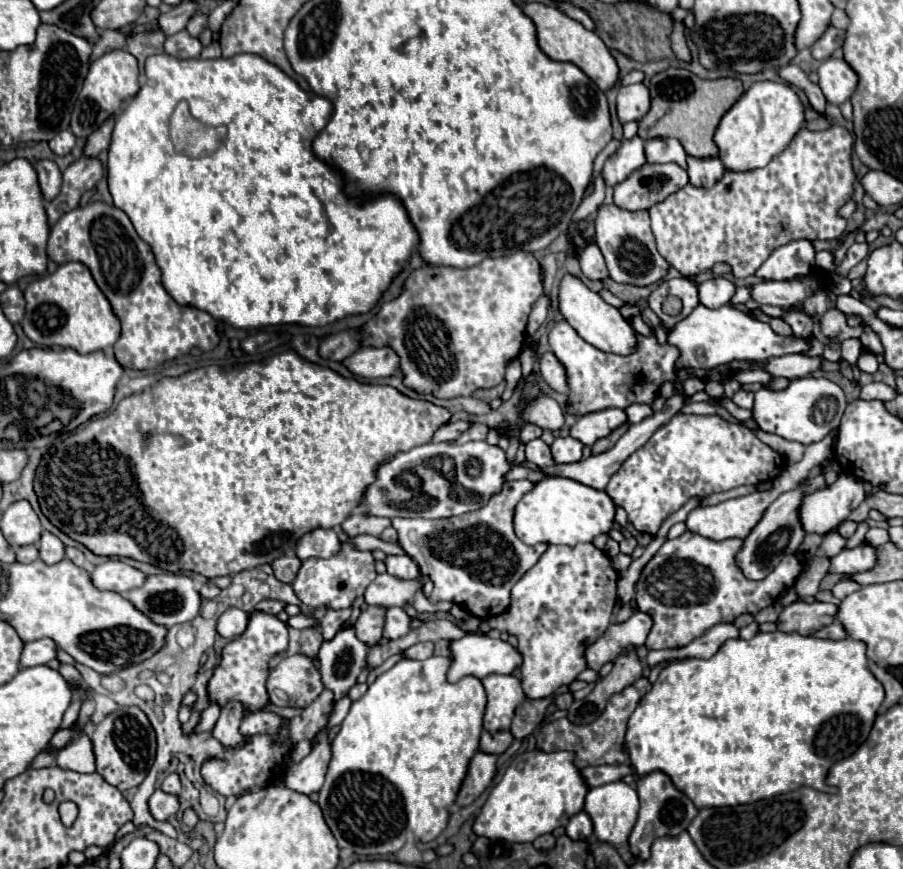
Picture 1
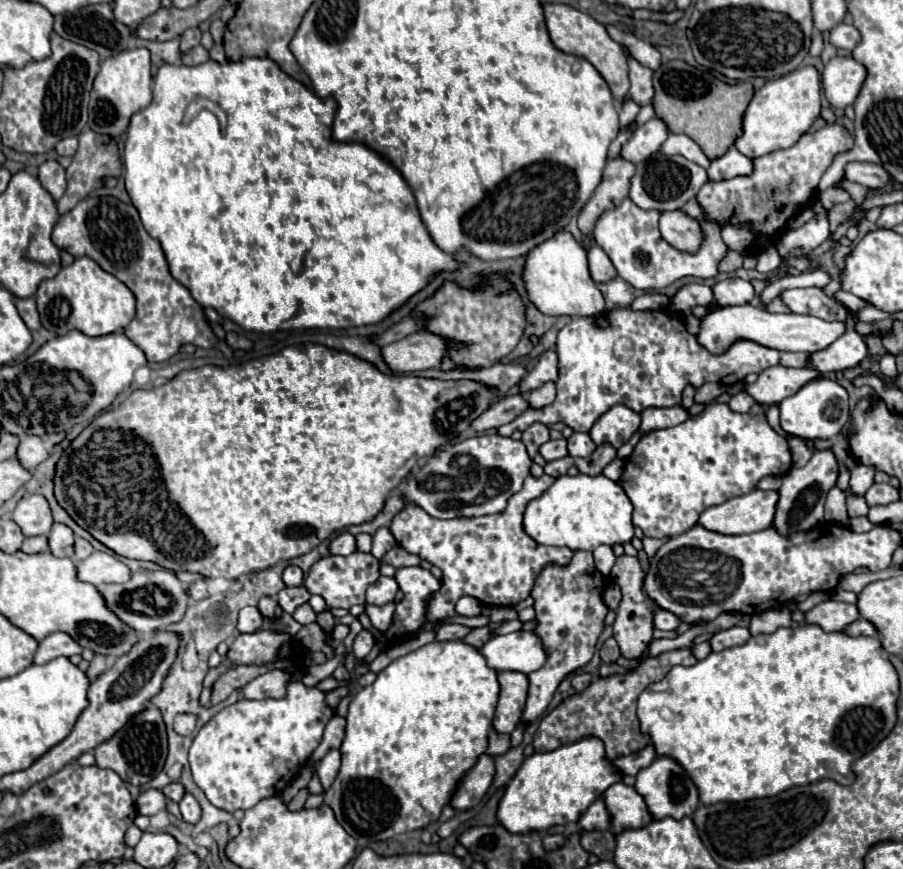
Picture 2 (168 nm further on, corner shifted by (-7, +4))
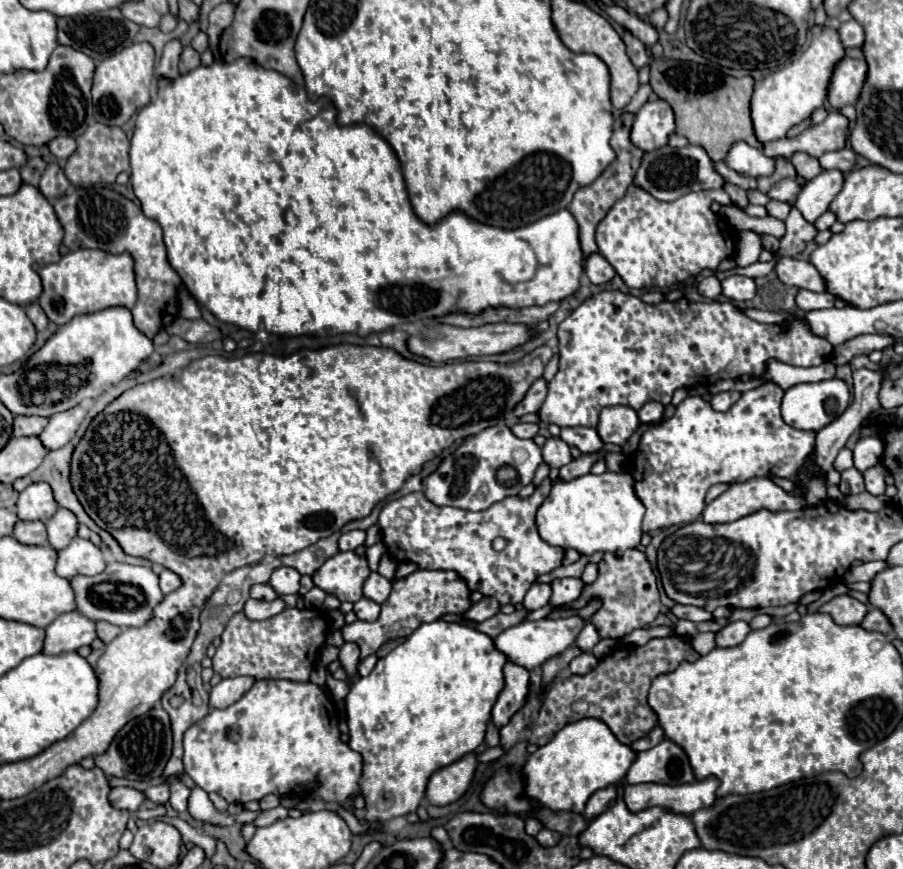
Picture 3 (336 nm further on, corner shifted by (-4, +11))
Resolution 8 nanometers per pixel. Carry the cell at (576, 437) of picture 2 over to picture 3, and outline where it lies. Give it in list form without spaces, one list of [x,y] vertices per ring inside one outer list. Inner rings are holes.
[[[564,427],[562,435],[560,435],[570,447],[578,447],[582,453],[592,453],[596,449],[600,449],[602,439],[598,437],[596,429],[592,427]]]

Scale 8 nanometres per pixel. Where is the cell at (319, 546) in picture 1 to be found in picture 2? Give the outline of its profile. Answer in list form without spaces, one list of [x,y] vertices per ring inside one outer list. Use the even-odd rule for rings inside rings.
[[[349,532],[339,534],[339,536],[331,542],[329,550],[331,550],[331,554],[339,554],[339,556],[349,556],[349,554],[353,554],[353,552],[357,550],[355,536],[353,536],[353,534],[349,534]]]

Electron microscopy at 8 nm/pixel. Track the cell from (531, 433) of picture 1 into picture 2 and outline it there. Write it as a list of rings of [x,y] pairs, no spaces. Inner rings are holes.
[[[531,424],[525,432],[523,432],[523,444],[527,446],[529,456],[533,458],[539,450],[541,444],[545,444],[549,440],[549,428],[545,424]]]

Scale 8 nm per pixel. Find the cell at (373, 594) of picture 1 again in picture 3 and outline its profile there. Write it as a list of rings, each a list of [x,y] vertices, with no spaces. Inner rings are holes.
[[[370,573],[370,577],[364,583],[364,595],[376,603],[384,603],[390,595],[390,589],[392,589],[392,583],[380,573]]]

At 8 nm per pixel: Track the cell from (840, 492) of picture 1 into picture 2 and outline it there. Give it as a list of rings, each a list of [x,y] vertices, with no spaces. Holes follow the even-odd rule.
[[[857,464],[851,470],[851,492],[863,496],[867,492],[867,488],[871,488],[873,476],[875,476],[875,468],[865,466],[865,464]]]

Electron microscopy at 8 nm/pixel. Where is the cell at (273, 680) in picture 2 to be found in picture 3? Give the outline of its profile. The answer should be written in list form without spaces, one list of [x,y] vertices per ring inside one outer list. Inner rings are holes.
[[[250,675],[222,679],[210,691],[210,707],[212,709],[222,709],[222,707],[232,705],[232,701],[238,701],[254,683],[256,683],[256,679],[250,677]]]

